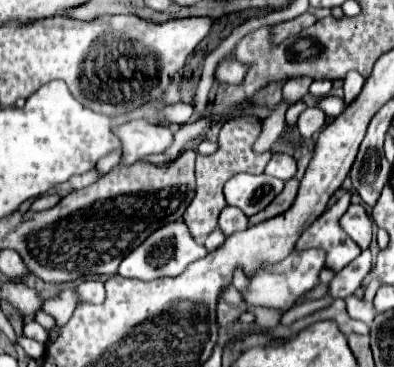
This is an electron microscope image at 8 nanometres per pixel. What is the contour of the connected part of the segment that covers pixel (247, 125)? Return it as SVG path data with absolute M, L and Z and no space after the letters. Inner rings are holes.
M236 116L230 118L222 124L222 130L218 134L218 150L210 156L201 156L197 153L195 162L196 189L194 200L190 202L190 206L184 212L184 222L190 228L190 234L202 242L206 238L206 234L210 234L212 230L218 228L218 214L222 212L222 208L226 206L222 188L224 184L240 172L248 172L248 174L262 174L268 160L272 158L272 150L266 150L262 154L254 152L254 142L258 140L262 130L262 124L258 120L258 116Z

